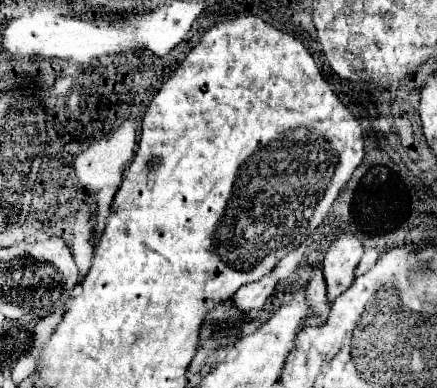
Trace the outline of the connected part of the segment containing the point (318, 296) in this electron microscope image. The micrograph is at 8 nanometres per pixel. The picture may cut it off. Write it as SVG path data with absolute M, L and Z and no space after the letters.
M316 268L314 276L308 282L308 294L310 294L310 306L314 306L316 314L306 322L306 326L322 326L328 320L330 314L330 300L328 300L328 290L326 290L326 280L322 274L322 268Z

